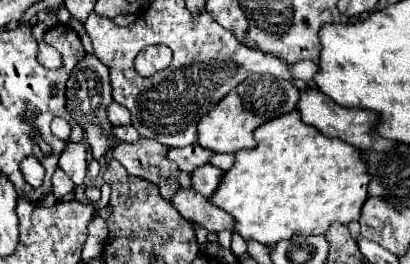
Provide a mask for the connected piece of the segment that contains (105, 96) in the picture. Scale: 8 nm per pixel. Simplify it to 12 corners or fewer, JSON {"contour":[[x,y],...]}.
{"contour":[[86,54],[66,82],[66,106],[96,160],[108,150],[108,68]]}

